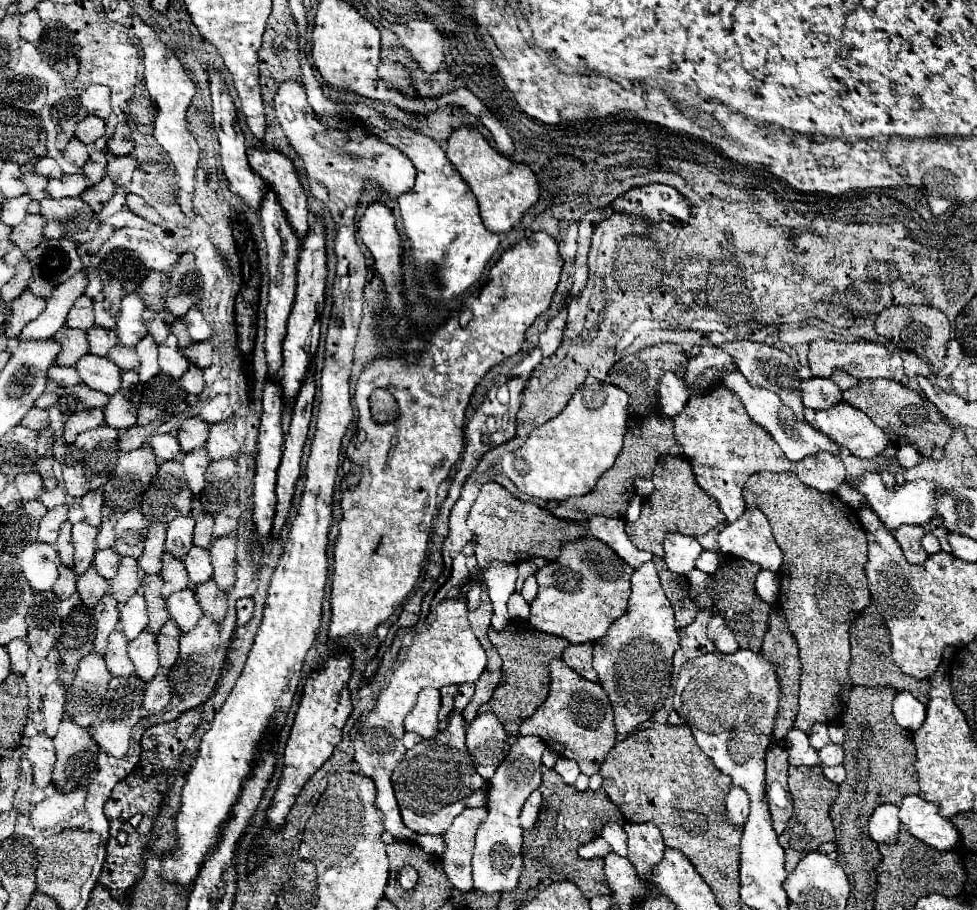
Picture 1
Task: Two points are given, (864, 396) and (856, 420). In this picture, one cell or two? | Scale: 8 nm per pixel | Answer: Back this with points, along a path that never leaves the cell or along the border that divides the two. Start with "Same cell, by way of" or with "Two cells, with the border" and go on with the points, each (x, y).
Two cells, with the border (842, 401), (865, 412), (873, 421), (873, 424), (885, 432), (890, 440), (890, 445)

